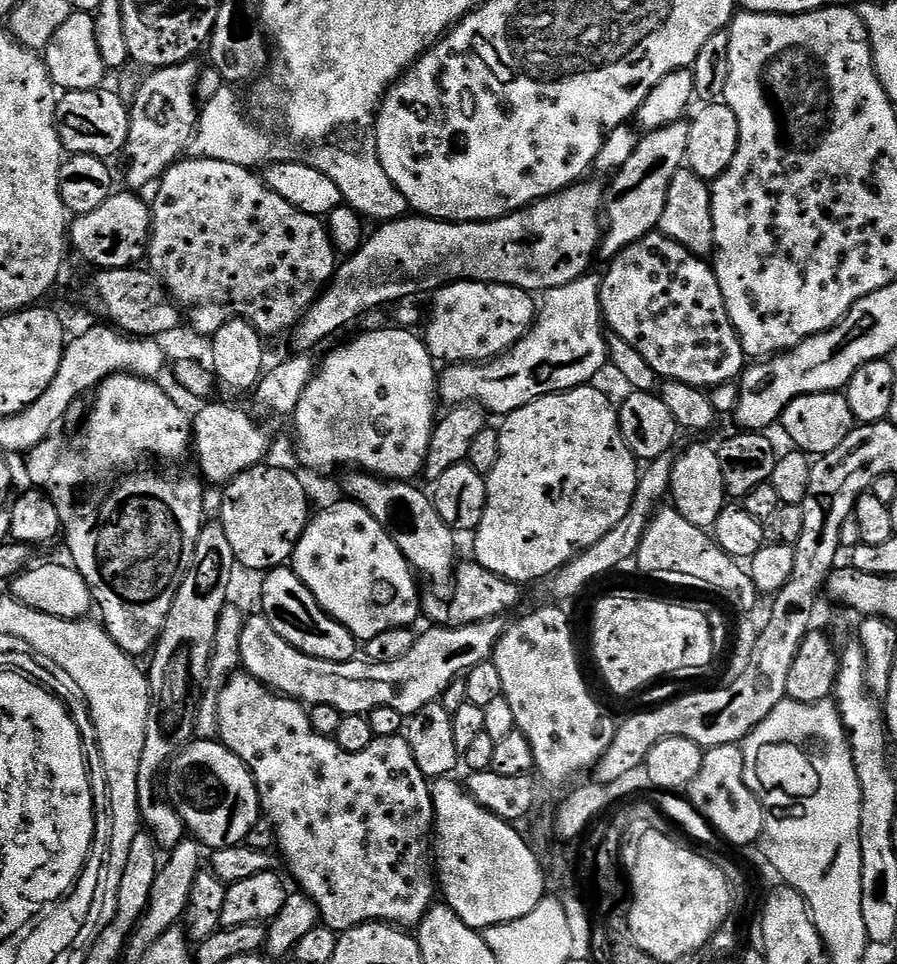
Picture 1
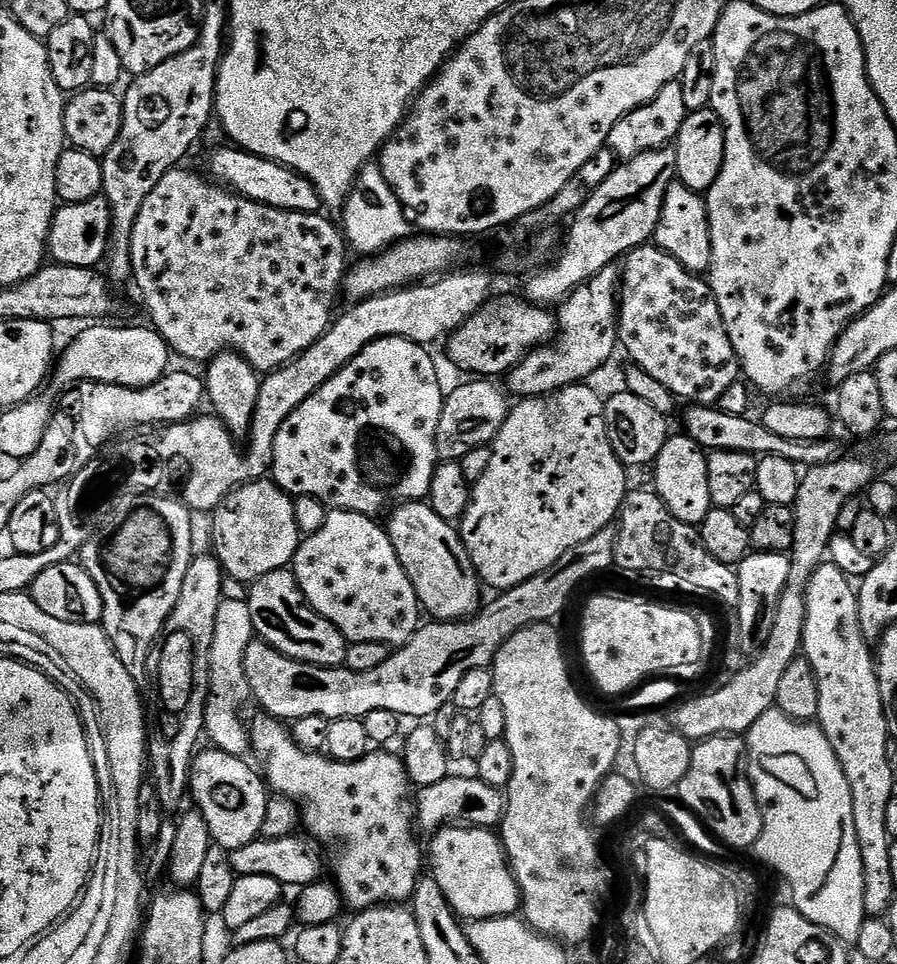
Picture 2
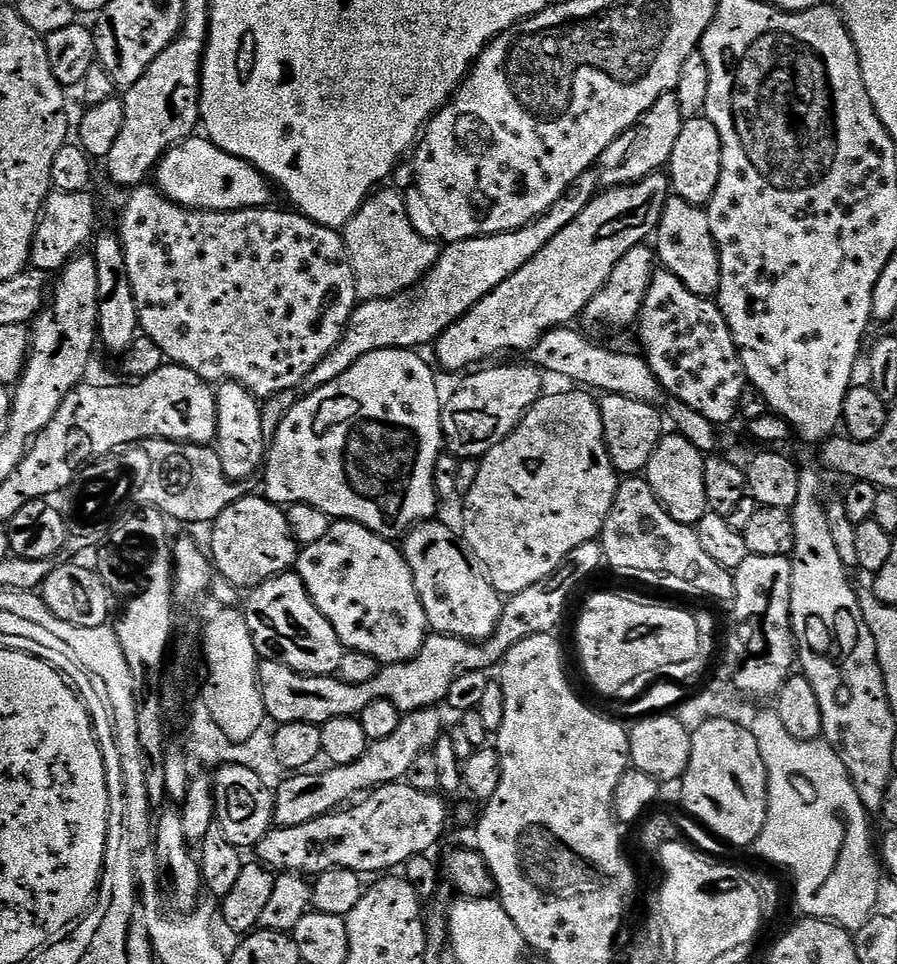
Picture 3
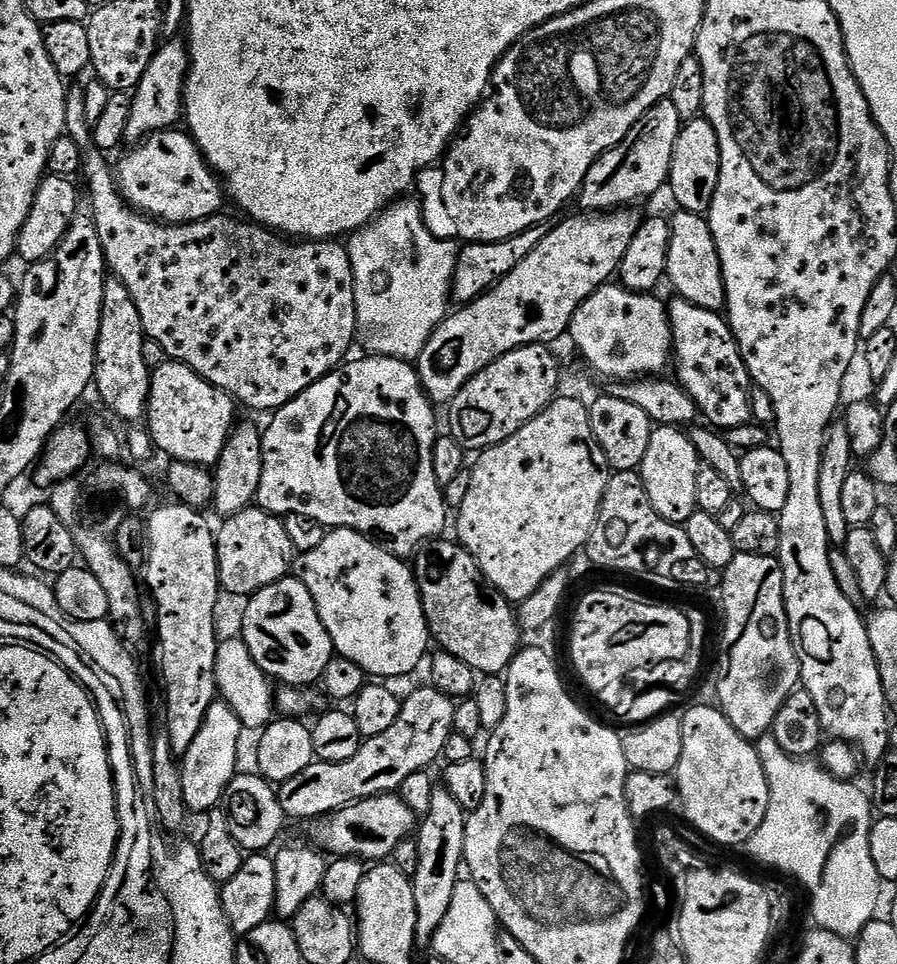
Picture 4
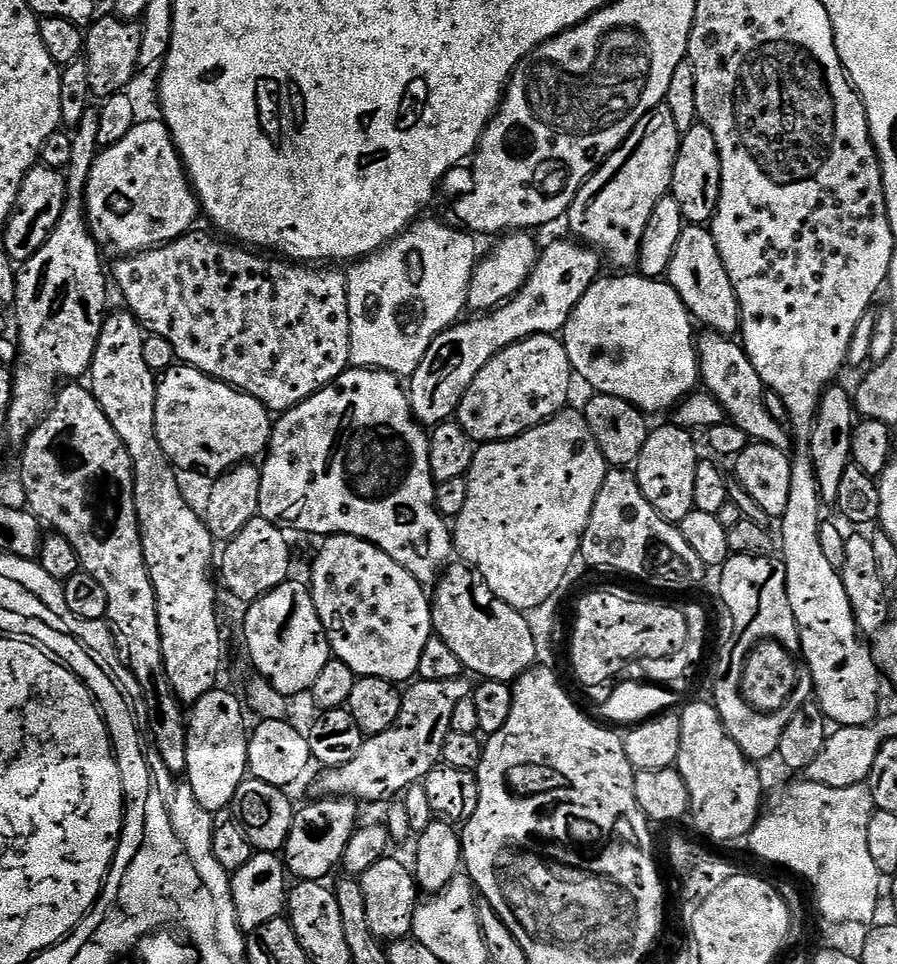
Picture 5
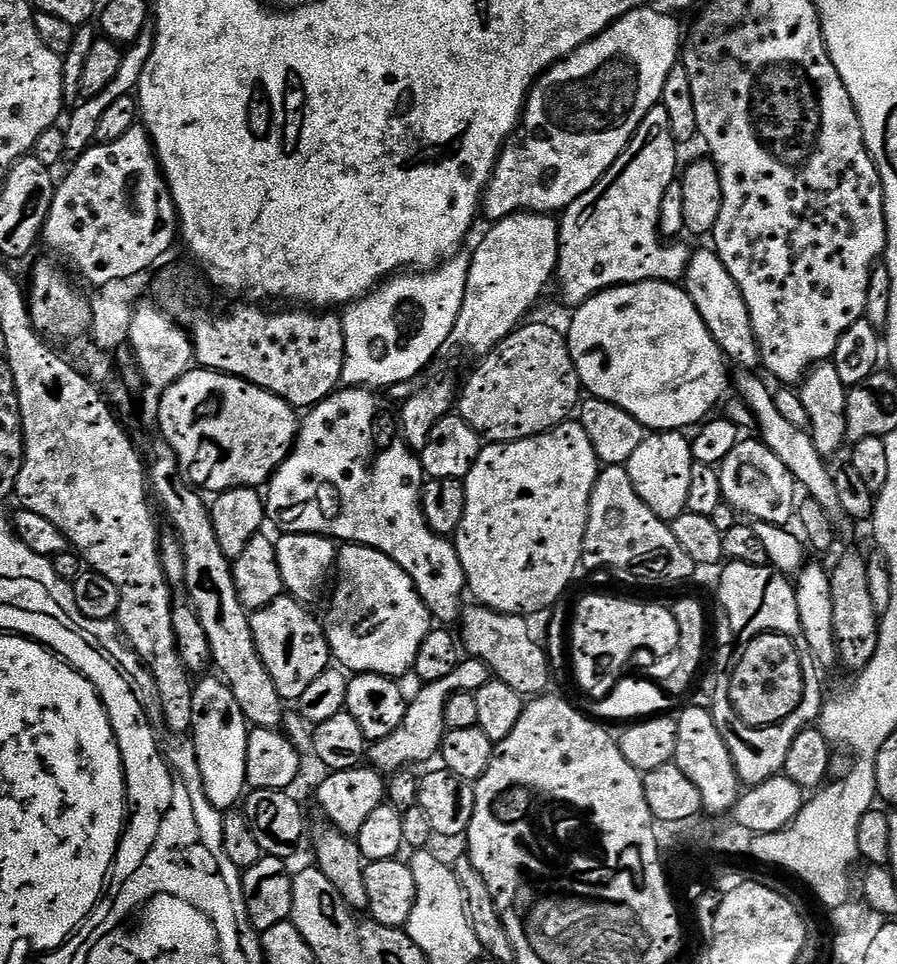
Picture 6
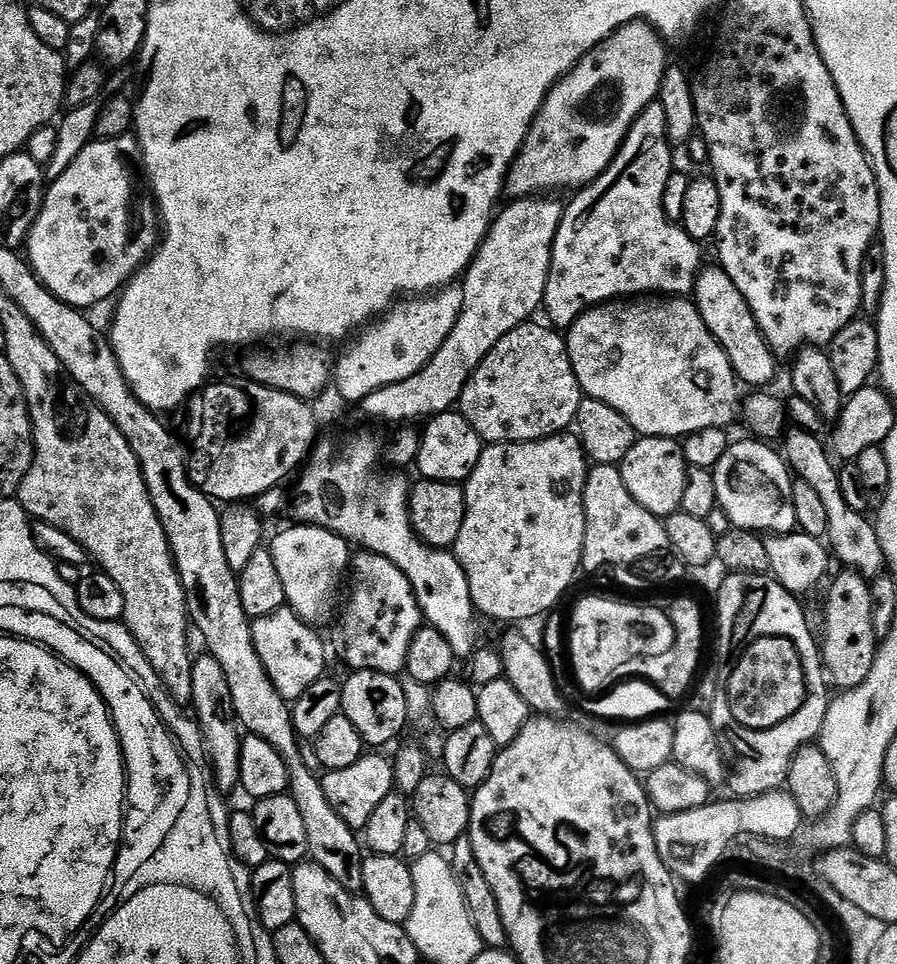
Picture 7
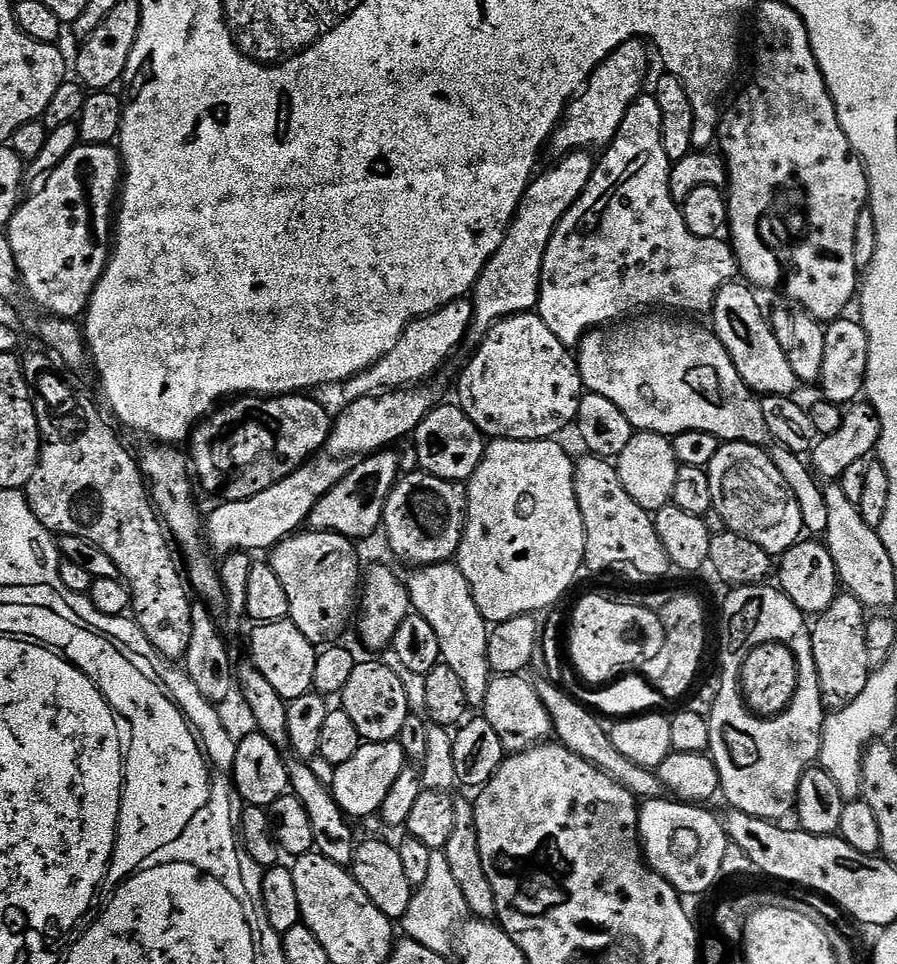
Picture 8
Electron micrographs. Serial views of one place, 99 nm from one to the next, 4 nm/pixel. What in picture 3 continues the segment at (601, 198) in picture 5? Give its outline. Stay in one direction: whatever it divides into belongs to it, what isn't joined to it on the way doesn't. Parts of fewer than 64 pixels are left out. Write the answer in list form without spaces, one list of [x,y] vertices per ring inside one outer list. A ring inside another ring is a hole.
[[[675,91],[664,92],[662,98],[654,102],[651,110],[635,126],[627,128],[602,153],[598,161],[601,185],[605,189],[618,188],[661,171],[671,161],[674,142],[678,142],[678,134],[682,134],[685,119]]]

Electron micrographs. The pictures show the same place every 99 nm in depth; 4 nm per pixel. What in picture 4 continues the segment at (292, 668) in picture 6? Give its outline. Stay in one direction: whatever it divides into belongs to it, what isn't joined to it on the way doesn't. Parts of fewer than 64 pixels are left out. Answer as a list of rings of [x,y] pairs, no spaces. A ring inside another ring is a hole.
[[[285,578],[247,597],[244,608],[244,645],[264,675],[284,686],[302,688],[323,677],[334,657],[332,639],[322,626],[310,590],[298,578]]]

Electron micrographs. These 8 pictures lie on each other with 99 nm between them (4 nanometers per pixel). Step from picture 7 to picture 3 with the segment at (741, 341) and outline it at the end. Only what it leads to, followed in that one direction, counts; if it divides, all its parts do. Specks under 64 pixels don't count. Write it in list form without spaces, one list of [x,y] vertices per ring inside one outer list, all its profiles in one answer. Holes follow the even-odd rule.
[[[669,195],[660,225],[654,233],[654,243],[658,260],[667,271],[672,272],[688,289],[699,296],[715,297],[720,290],[720,249],[716,246],[716,239],[710,230],[710,218],[707,211],[699,204],[692,204],[686,198]]]

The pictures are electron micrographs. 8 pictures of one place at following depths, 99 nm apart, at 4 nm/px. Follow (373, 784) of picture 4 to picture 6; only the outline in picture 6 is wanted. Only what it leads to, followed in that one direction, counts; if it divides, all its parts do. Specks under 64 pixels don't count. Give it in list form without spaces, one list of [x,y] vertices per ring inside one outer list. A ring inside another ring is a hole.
[[[464,658],[454,670],[450,670],[450,674],[446,674],[446,678],[438,678],[438,682],[424,684],[421,692],[408,700],[408,709],[398,730],[394,730],[394,734],[386,738],[375,741],[369,747],[366,756],[371,767],[381,774],[393,774],[399,772],[400,769],[420,764],[423,760],[430,759],[432,755],[435,757],[441,751],[441,744],[446,733],[444,715],[447,702],[460,692],[474,694],[479,688],[486,686],[486,682],[490,679],[493,679],[493,675],[486,666],[486,662]]]

